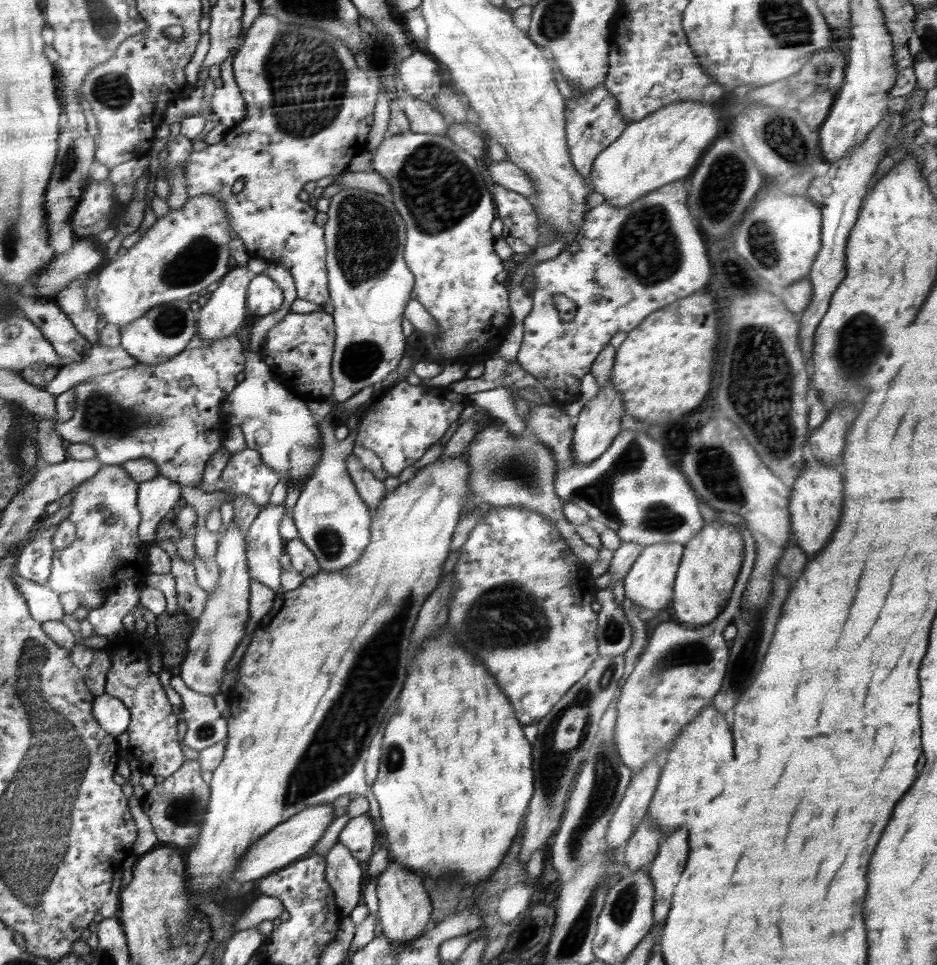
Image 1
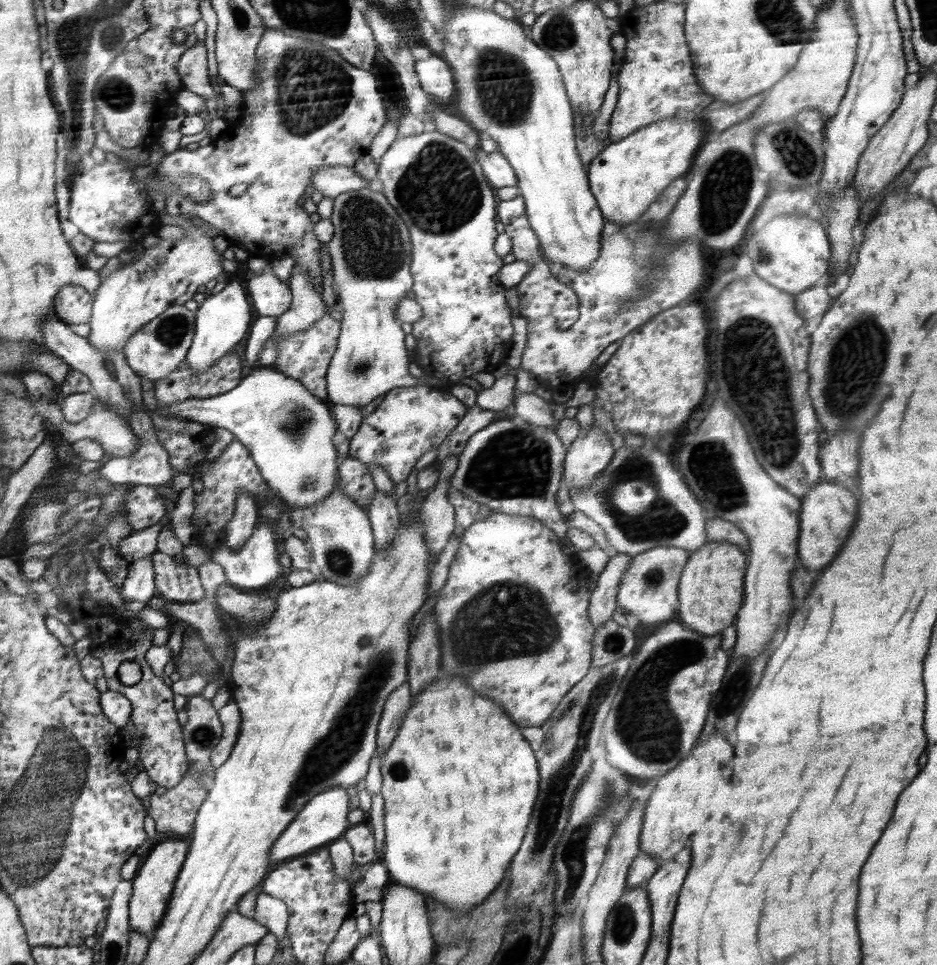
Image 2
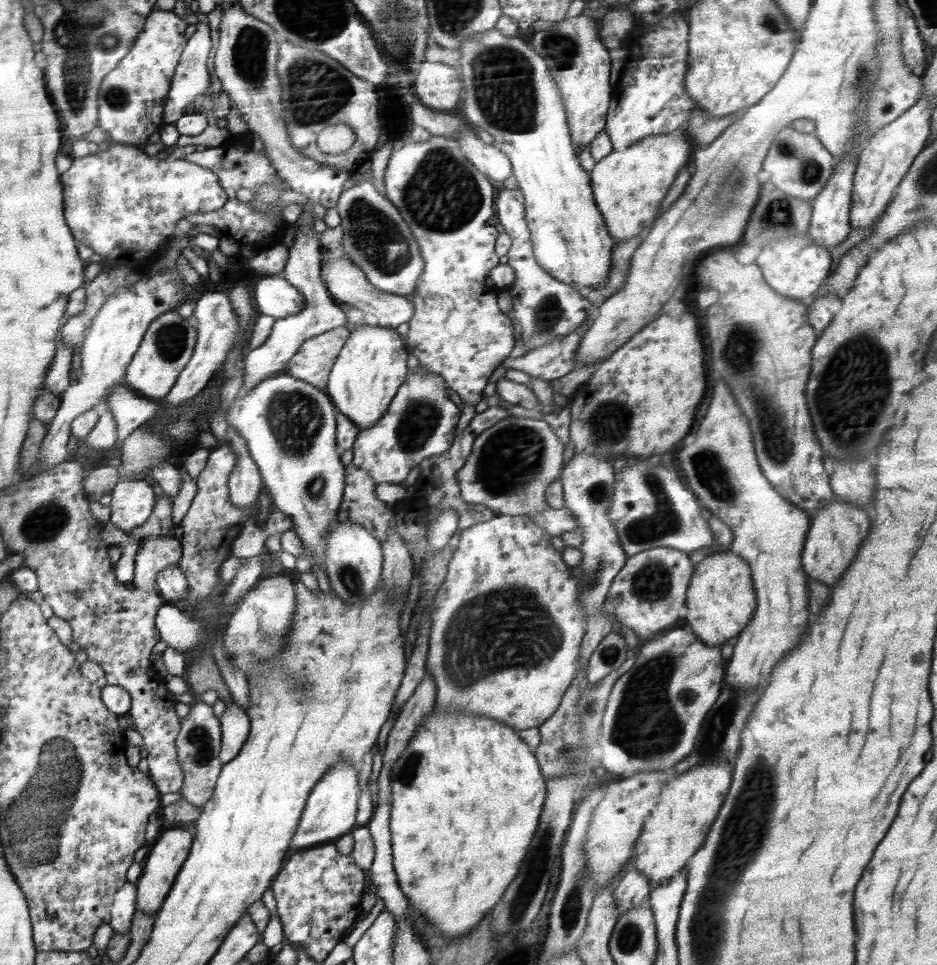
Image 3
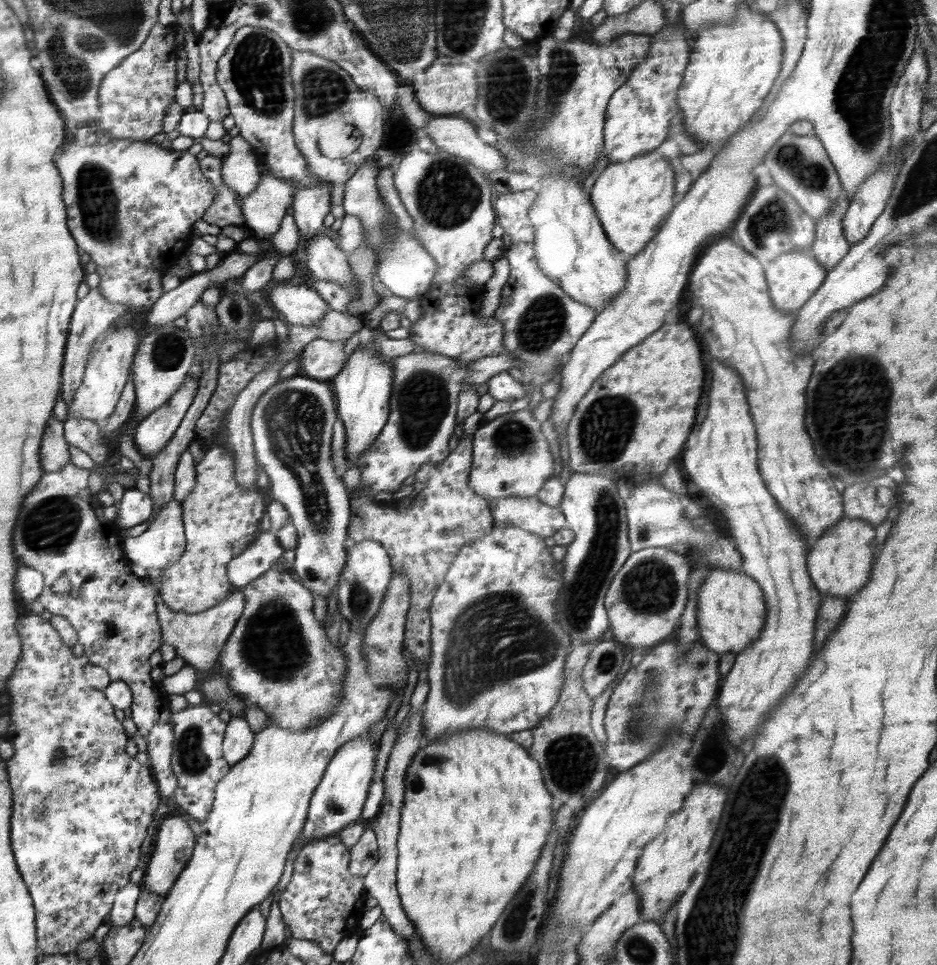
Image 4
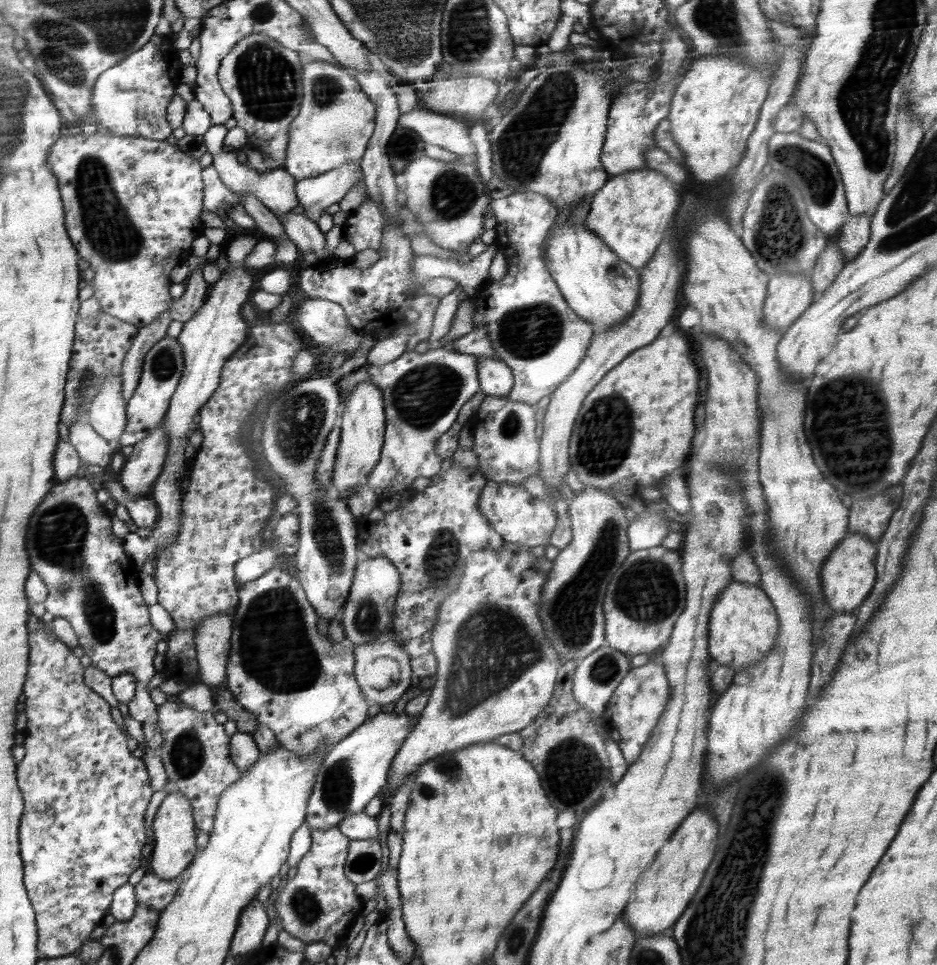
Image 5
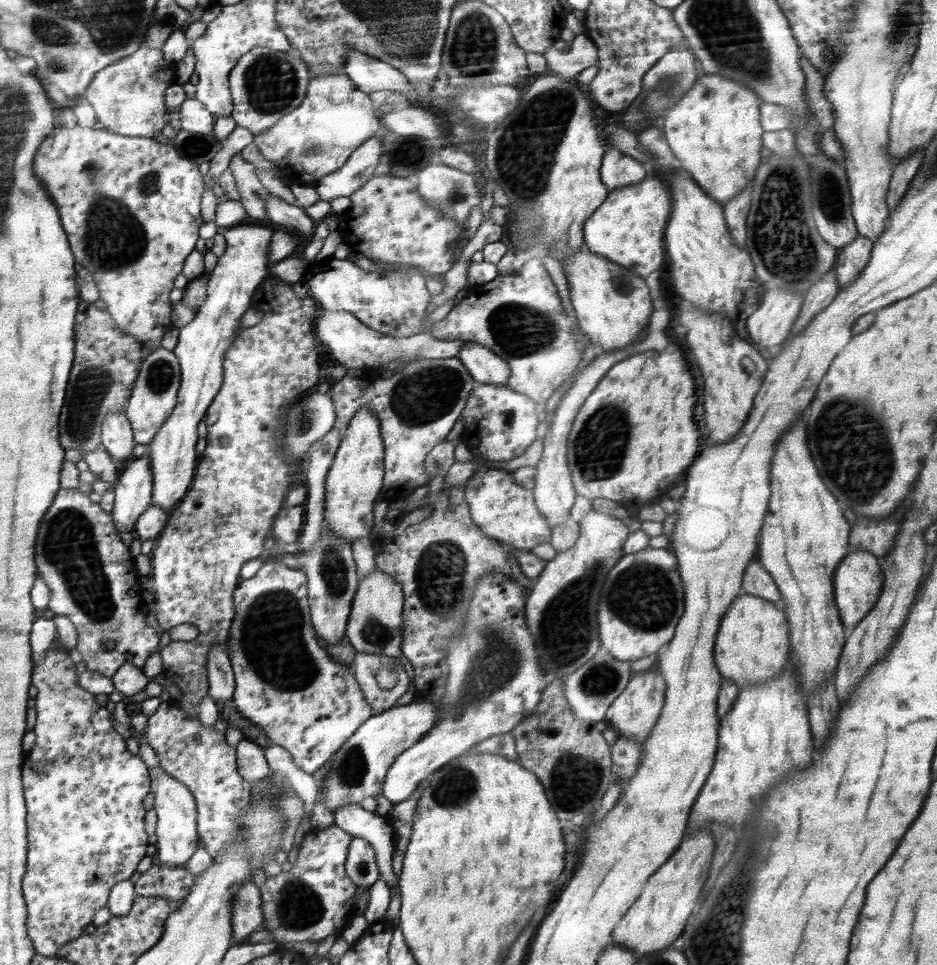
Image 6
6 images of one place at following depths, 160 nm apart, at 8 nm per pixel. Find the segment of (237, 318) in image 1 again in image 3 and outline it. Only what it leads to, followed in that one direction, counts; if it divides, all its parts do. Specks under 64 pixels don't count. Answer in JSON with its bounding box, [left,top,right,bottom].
[161,291,239,409]

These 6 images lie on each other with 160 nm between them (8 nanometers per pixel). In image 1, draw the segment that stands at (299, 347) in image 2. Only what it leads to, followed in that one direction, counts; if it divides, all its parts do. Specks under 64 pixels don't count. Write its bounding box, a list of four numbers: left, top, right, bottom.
[260,310,335,403]

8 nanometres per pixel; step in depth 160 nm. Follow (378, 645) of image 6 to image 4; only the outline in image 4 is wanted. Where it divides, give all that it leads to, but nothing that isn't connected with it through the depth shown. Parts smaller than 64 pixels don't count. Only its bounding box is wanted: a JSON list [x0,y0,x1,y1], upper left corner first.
[336,541,393,630]

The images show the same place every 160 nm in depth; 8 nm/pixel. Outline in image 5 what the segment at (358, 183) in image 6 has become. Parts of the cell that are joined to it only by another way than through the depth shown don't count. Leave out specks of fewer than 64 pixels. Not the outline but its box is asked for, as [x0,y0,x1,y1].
[295,163,363,220]

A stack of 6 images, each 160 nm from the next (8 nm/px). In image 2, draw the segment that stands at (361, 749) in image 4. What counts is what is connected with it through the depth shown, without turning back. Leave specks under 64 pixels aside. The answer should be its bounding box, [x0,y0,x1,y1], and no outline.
[270,787,348,864]

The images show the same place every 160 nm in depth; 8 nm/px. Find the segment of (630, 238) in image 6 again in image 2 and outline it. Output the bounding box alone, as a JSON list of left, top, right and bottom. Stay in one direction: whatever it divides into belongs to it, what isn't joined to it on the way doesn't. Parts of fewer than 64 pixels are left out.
[589,118,706,226]

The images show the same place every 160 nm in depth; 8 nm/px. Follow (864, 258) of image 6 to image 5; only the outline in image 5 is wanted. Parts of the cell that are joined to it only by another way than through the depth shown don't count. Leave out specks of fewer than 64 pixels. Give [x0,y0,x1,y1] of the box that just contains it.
[837,212,872,263]

